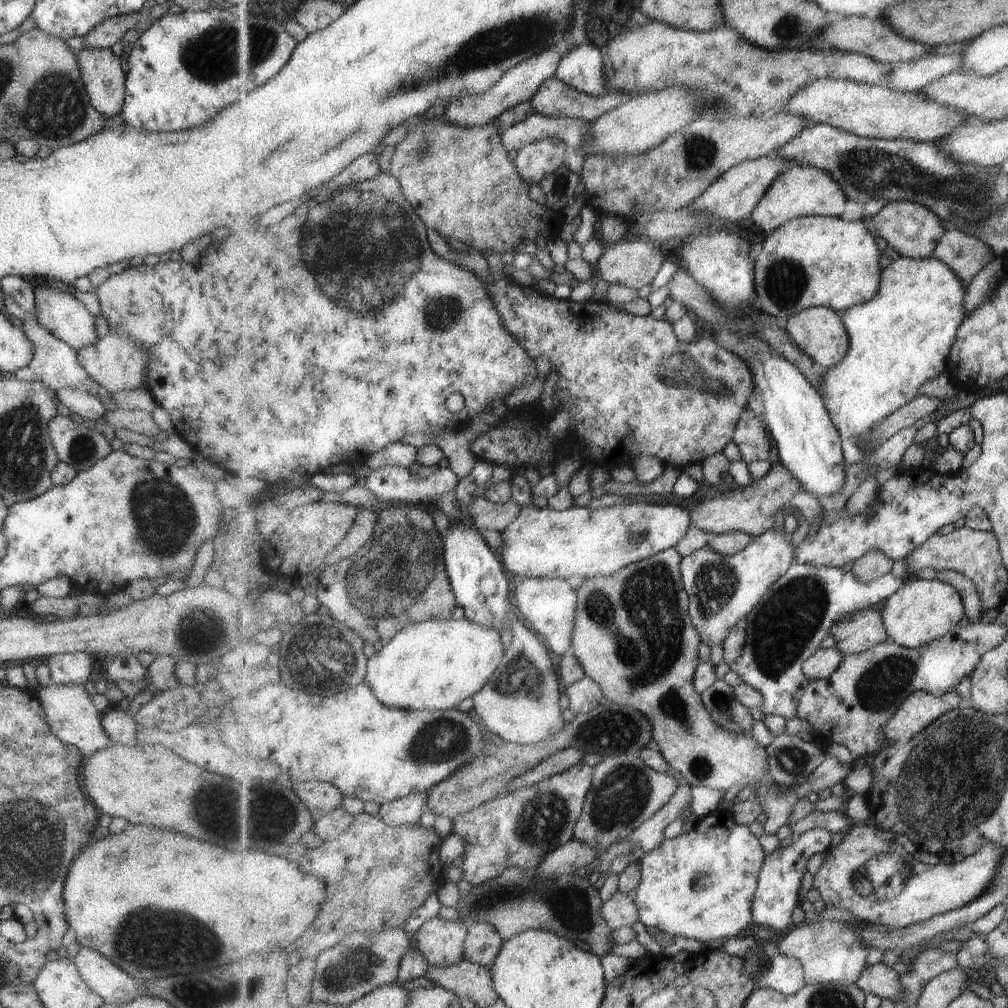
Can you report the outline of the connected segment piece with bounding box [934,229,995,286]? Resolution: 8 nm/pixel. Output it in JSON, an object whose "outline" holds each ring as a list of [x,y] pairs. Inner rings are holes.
{"outline":[[[947,229],[934,257],[942,260],[962,280],[963,286],[979,274],[994,257],[994,250],[980,238],[959,229]]]}

